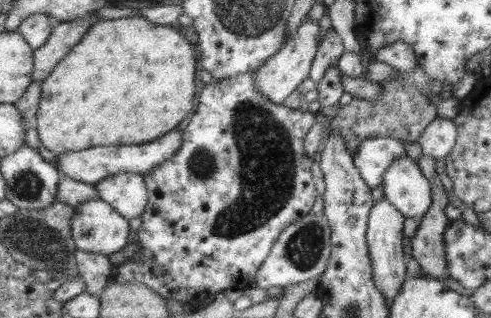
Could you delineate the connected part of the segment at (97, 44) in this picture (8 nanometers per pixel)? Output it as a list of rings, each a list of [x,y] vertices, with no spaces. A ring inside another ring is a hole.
[[[132,16],[126,18],[117,18],[109,20],[100,20],[96,22],[86,32],[85,38],[79,41],[68,55],[55,67],[55,70],[42,82],[42,97],[40,107],[38,108],[38,126],[35,128],[39,133],[39,138],[44,148],[55,155],[66,155],[84,151],[87,148],[96,148],[99,146],[122,146],[122,145],[141,145],[150,141],[158,140],[166,133],[173,131],[180,125],[180,121],[194,109],[194,97],[196,97],[196,51],[188,39],[184,39],[174,25],[160,25],[153,21],[148,21],[141,16]]]

